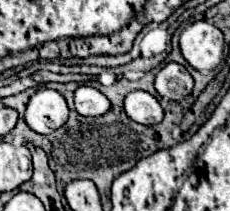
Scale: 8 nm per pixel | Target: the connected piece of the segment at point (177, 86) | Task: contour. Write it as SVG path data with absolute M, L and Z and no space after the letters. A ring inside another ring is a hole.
M168 63L166 67L162 67L156 75L154 81L156 91L164 97L164 99L172 99L172 101L182 101L184 97L188 97L192 93L194 87L194 79L192 75L186 71L186 67L178 65L178 63Z

